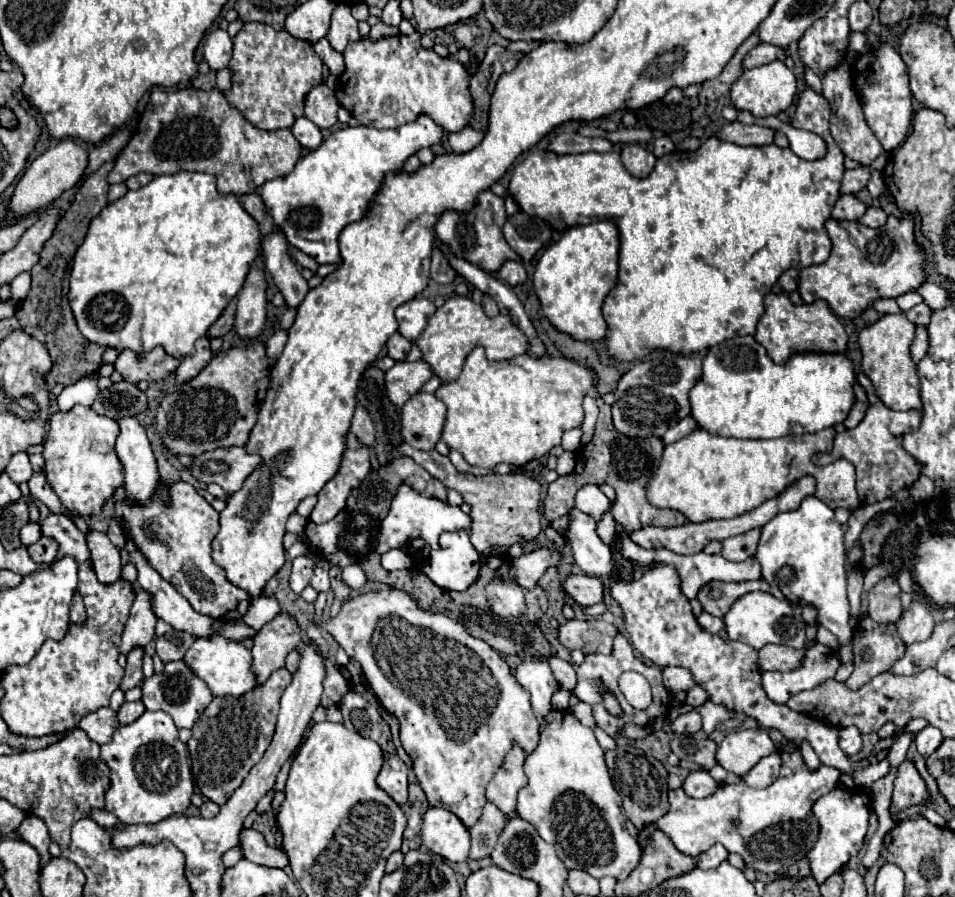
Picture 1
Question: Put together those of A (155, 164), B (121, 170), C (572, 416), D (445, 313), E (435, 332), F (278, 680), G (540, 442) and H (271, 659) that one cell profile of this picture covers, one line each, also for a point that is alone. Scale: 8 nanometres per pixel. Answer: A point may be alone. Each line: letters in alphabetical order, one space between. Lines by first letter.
A B
C G
D E
F
H

